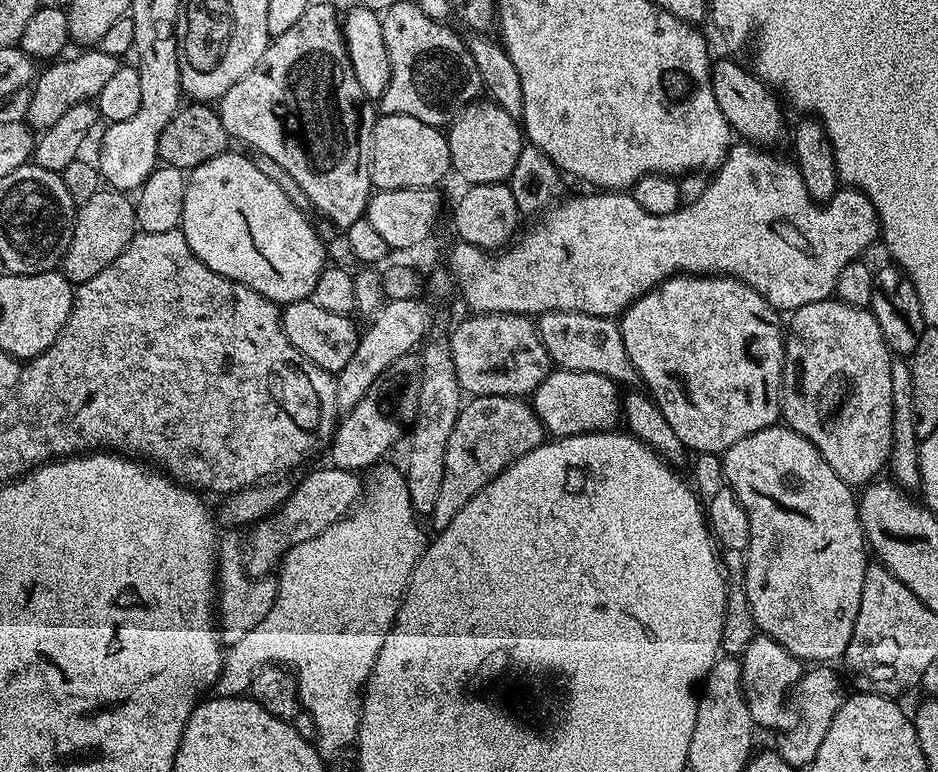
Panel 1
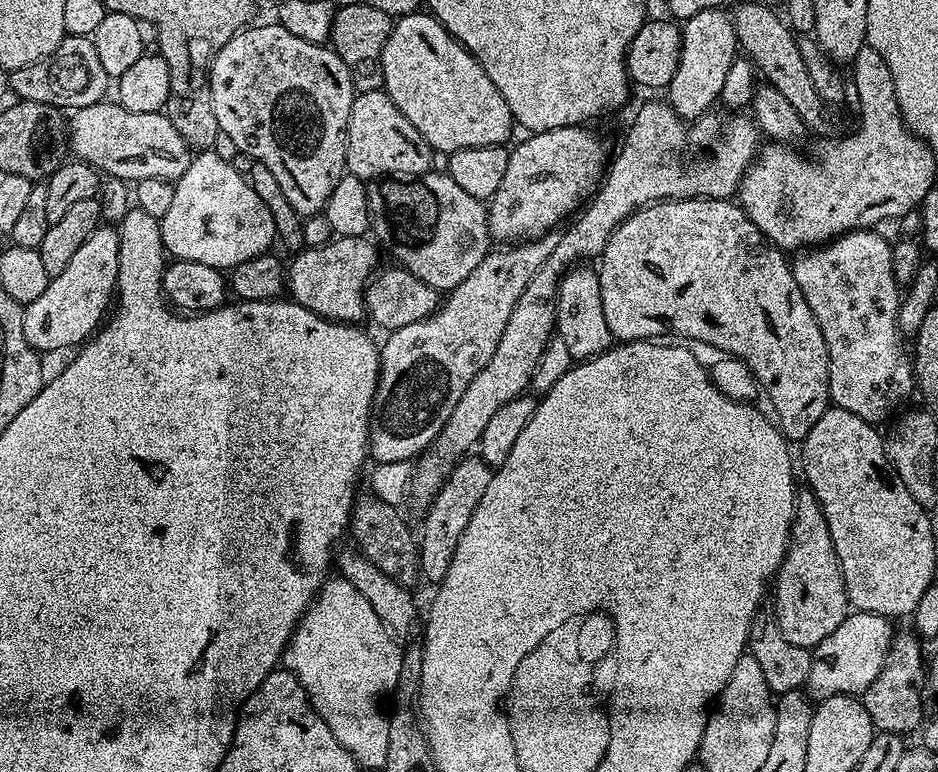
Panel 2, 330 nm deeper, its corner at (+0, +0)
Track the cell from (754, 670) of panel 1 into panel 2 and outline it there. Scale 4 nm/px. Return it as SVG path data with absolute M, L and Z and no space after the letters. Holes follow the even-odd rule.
M849 611L848 616L830 634L830 638L822 638L816 648L811 649L812 661L806 692L813 701L819 702L835 696L859 697L878 678L884 668L888 651L894 635L893 621L887 616L870 614L869 612Z

